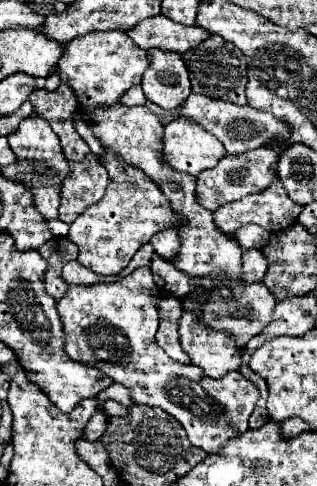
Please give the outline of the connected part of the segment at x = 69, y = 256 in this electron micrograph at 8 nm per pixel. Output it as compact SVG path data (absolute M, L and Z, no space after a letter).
M51 238L49 242L45 242L41 248L39 248L39 254L49 262L49 270L47 270L47 276L45 276L45 286L47 286L47 292L53 296L53 298L61 298L65 292L67 292L67 286L61 286L57 288L55 286L55 278L61 278L61 268L75 260L77 258L77 246L67 240L67 238Z

